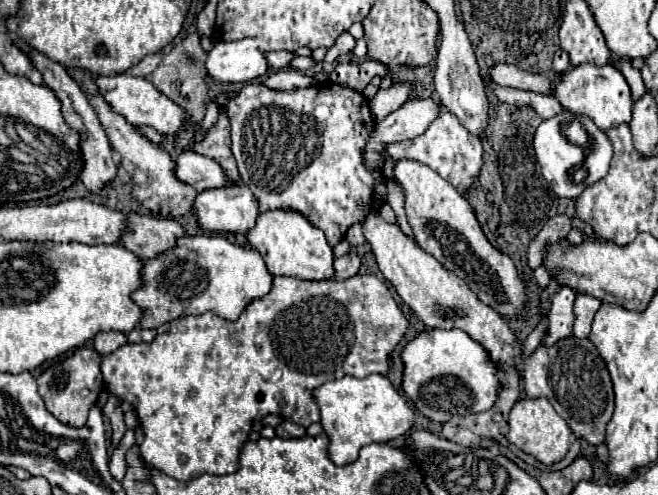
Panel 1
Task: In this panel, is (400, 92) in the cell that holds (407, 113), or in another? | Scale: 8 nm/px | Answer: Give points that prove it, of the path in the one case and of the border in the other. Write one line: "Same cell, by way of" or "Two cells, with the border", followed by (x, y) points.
Two cells, with the border (375, 123), (381, 122), (388, 114), (395, 112), (402, 104), (409, 100)

